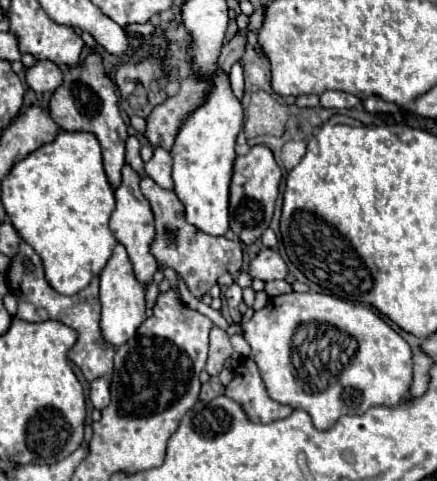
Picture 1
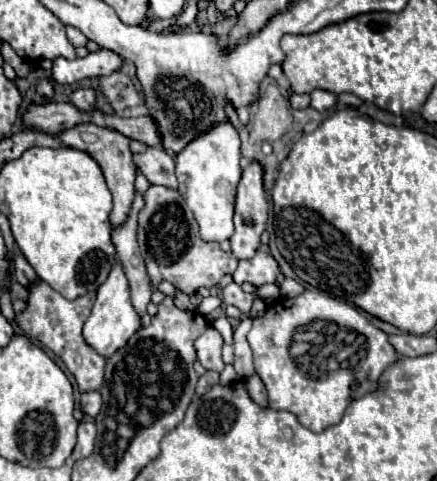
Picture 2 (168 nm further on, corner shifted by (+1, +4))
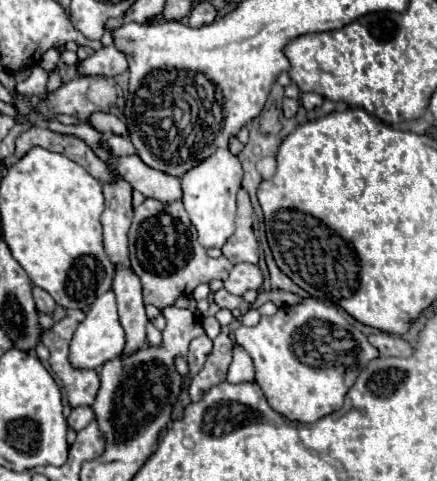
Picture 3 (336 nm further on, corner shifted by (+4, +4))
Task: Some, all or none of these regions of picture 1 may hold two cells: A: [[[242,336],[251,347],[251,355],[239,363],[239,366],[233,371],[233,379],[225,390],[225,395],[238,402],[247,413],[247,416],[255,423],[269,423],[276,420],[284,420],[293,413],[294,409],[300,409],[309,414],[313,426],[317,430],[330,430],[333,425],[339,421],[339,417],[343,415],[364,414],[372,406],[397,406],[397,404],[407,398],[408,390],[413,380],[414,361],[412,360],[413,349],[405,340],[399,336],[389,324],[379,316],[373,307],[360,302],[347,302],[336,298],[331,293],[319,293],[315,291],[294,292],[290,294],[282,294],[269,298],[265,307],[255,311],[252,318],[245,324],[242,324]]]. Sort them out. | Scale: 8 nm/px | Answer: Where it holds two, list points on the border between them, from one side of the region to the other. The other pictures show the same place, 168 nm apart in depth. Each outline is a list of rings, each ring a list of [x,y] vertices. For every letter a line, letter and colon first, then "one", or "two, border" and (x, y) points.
A: two, border (250, 356), (256, 364), (266, 392), (275, 401), (294, 408)

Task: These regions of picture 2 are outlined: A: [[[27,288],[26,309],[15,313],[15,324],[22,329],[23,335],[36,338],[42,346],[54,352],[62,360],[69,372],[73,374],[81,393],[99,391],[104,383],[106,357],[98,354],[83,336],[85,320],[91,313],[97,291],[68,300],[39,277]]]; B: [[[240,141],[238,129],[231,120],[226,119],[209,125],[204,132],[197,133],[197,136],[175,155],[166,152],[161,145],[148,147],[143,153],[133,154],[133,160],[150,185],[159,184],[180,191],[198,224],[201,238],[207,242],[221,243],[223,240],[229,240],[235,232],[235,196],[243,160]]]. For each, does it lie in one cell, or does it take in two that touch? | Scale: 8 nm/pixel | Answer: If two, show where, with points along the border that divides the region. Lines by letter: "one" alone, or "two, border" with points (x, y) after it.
A: one
B: two, border (175, 155), (174, 174), (177, 188)

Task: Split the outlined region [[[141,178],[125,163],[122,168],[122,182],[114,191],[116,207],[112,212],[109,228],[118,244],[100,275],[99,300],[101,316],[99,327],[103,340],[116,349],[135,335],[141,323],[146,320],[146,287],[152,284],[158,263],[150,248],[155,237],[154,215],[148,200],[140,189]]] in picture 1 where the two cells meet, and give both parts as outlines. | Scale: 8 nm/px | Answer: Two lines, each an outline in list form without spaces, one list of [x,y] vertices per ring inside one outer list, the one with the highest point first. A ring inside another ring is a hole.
[[[125,163],[122,168],[122,182],[114,191],[116,207],[112,212],[109,228],[118,244],[127,250],[135,277],[144,287],[150,286],[154,274],[158,271],[158,263],[151,254],[150,248],[155,237],[154,215],[148,200],[143,196],[140,189],[141,178],[137,172],[131,168],[129,163]]]
[[[116,244],[111,258],[100,275],[101,316],[99,327],[101,327],[103,340],[107,344],[118,349],[135,335],[141,323],[147,318],[145,294],[146,287],[135,277],[127,250],[121,244]]]

